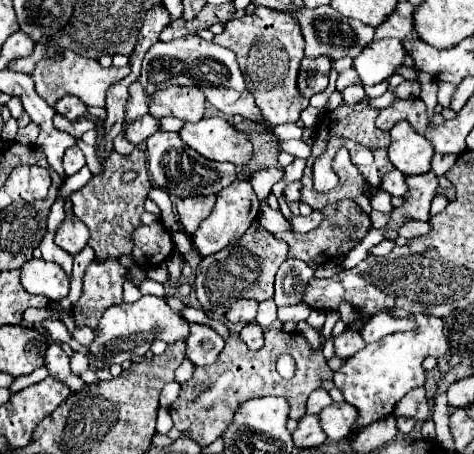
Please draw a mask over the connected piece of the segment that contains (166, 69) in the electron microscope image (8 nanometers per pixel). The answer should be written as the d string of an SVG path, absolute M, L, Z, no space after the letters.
M185 36L179 40L171 40L171 42L159 40L147 50L147 56L143 58L139 82L143 84L143 90L147 94L155 94L157 90L163 90L175 84L177 86L197 86L205 94L205 98L227 118L239 114L245 120L261 124L267 134L273 134L273 126L267 124L267 120L263 120L259 108L253 102L251 92L245 88L241 70L235 62L235 54L231 54L231 50L215 42L205 42L197 36Z

